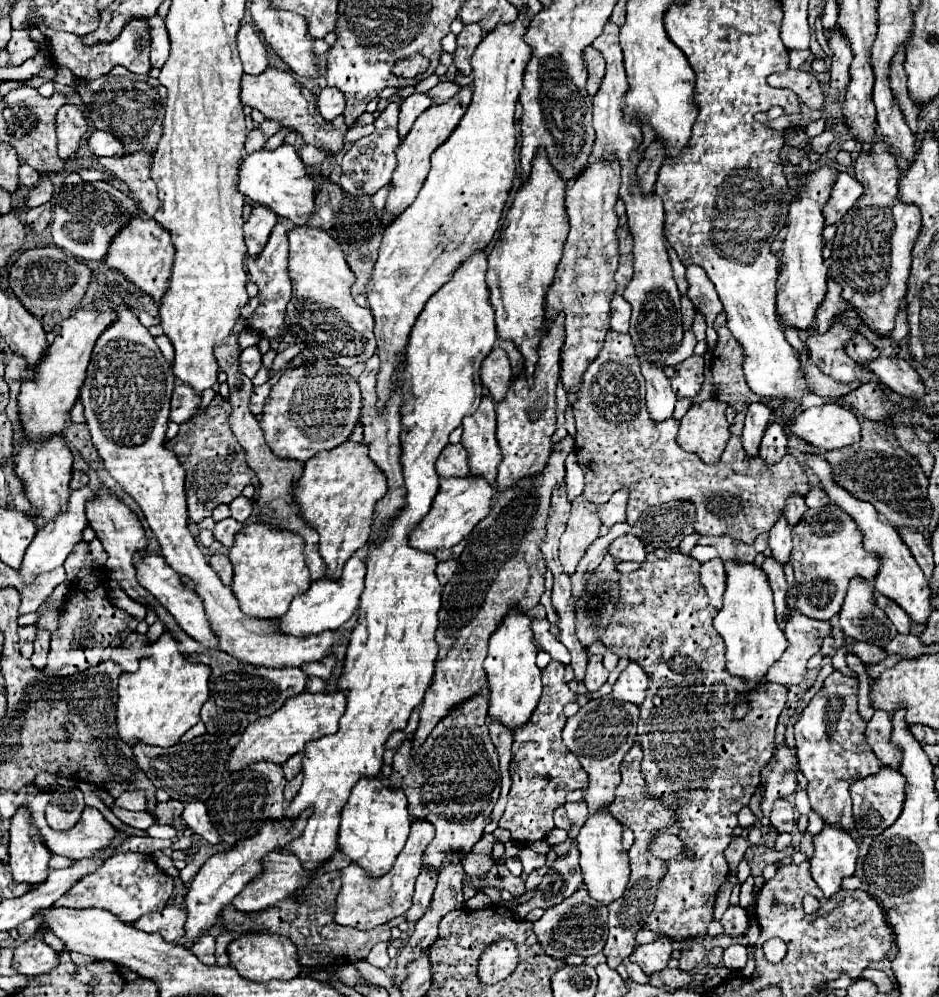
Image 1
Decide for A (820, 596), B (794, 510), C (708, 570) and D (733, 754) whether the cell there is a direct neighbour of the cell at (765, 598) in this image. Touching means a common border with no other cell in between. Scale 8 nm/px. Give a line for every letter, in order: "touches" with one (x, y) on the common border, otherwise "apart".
A: apart
B: apart
C: touches (725, 586)
D: touches (724, 654)

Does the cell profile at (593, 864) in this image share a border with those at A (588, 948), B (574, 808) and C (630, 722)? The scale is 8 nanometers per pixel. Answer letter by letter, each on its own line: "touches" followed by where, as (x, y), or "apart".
A: touches (593, 897)
B: touches (581, 827)
C: touches (598, 811)

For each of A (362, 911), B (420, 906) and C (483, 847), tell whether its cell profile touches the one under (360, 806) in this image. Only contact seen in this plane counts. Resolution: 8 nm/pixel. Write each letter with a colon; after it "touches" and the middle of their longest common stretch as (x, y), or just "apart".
A: touches (394, 862)
B: apart
C: apart

